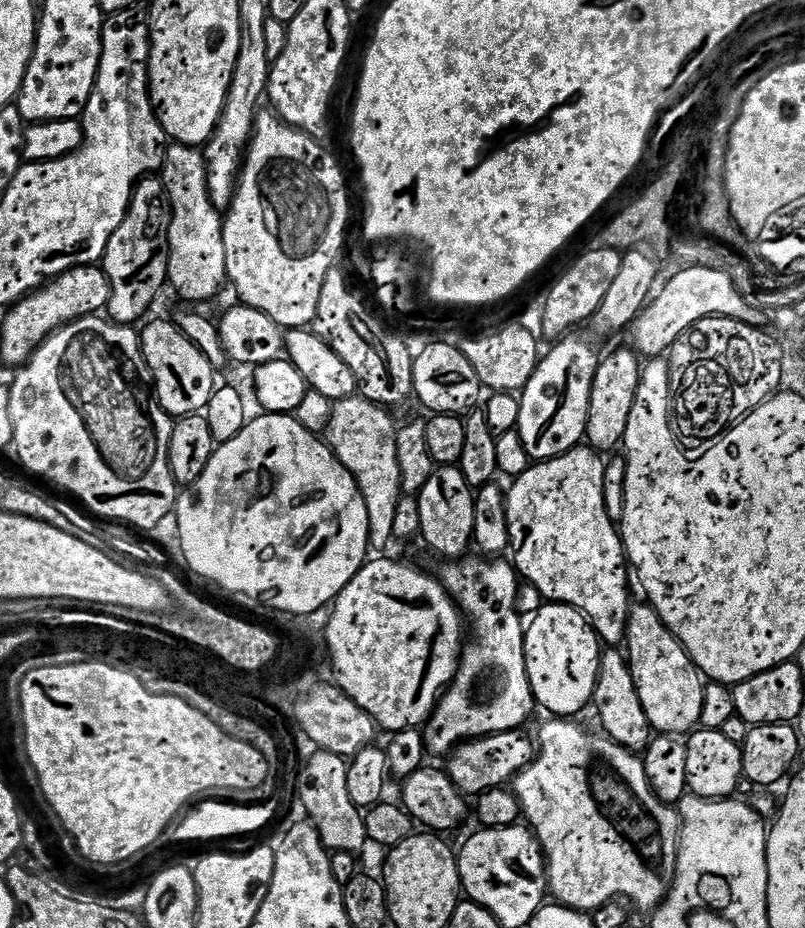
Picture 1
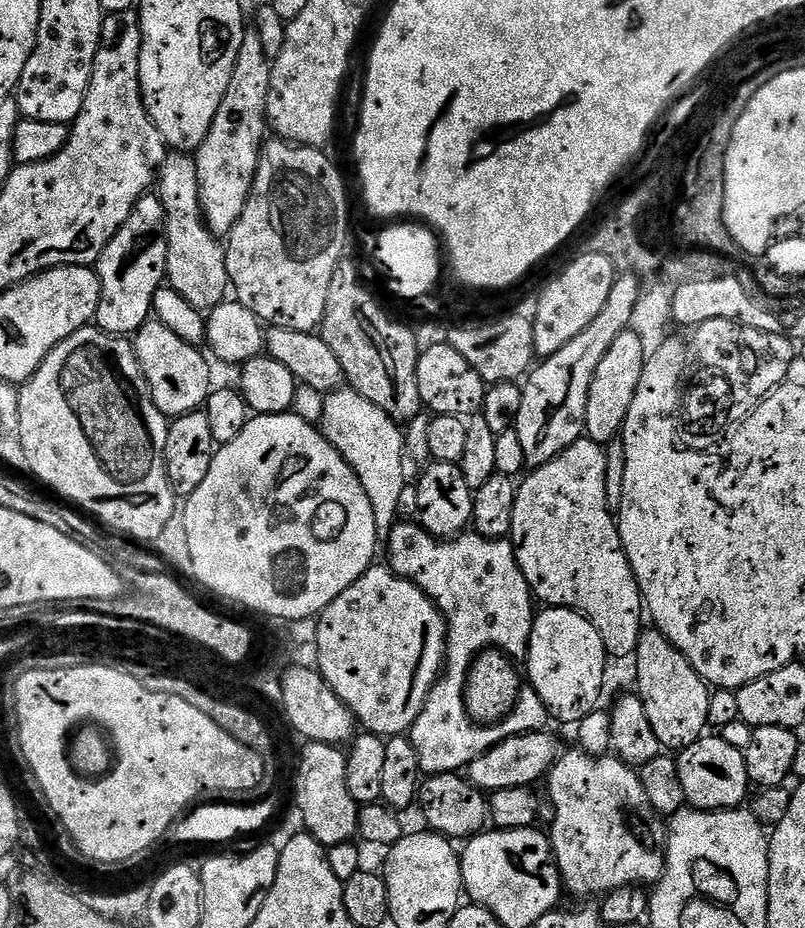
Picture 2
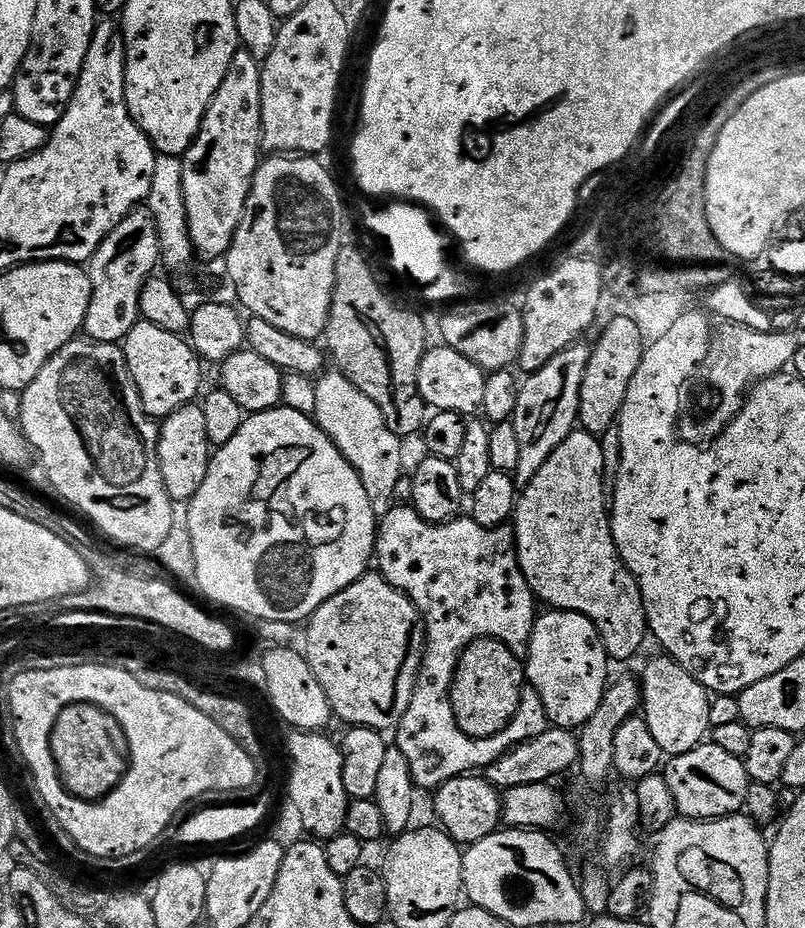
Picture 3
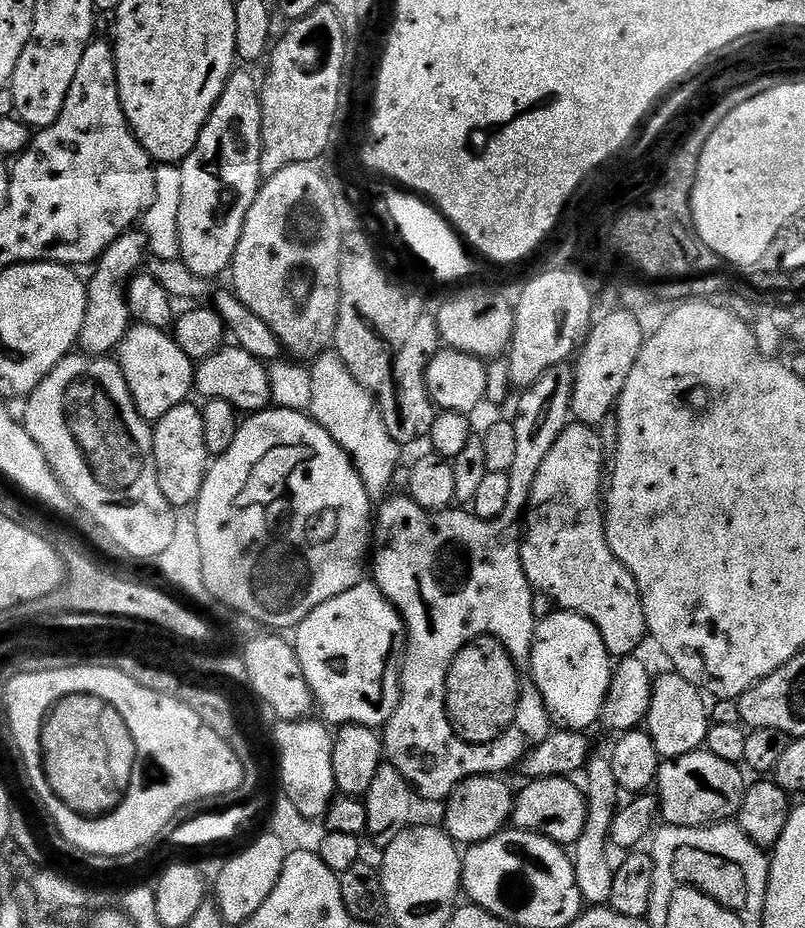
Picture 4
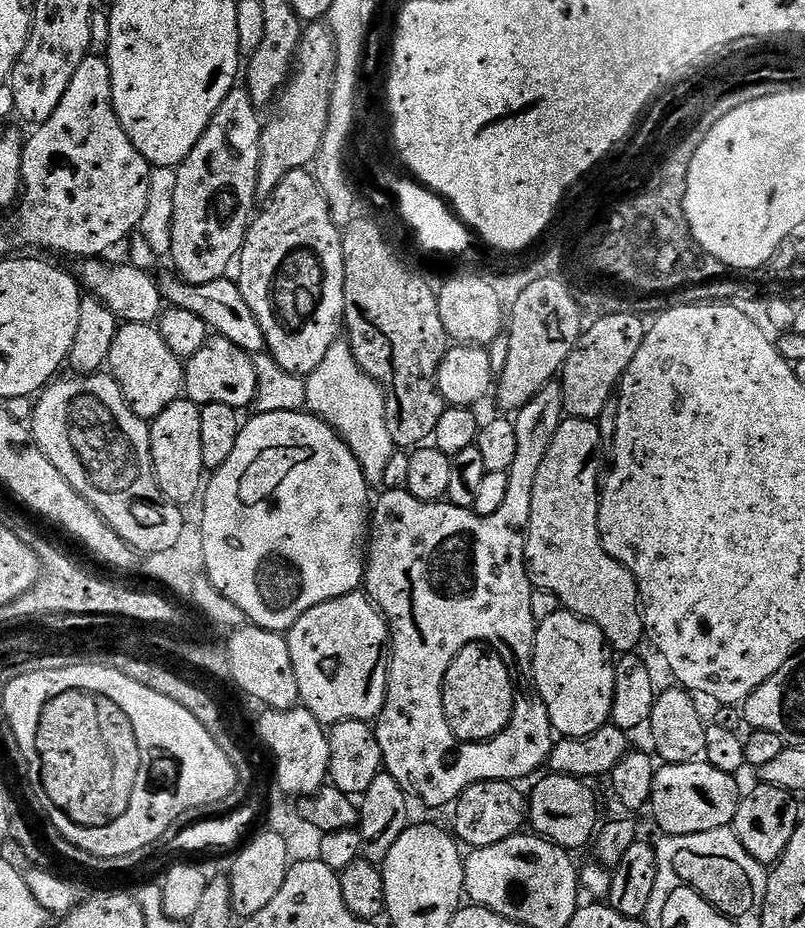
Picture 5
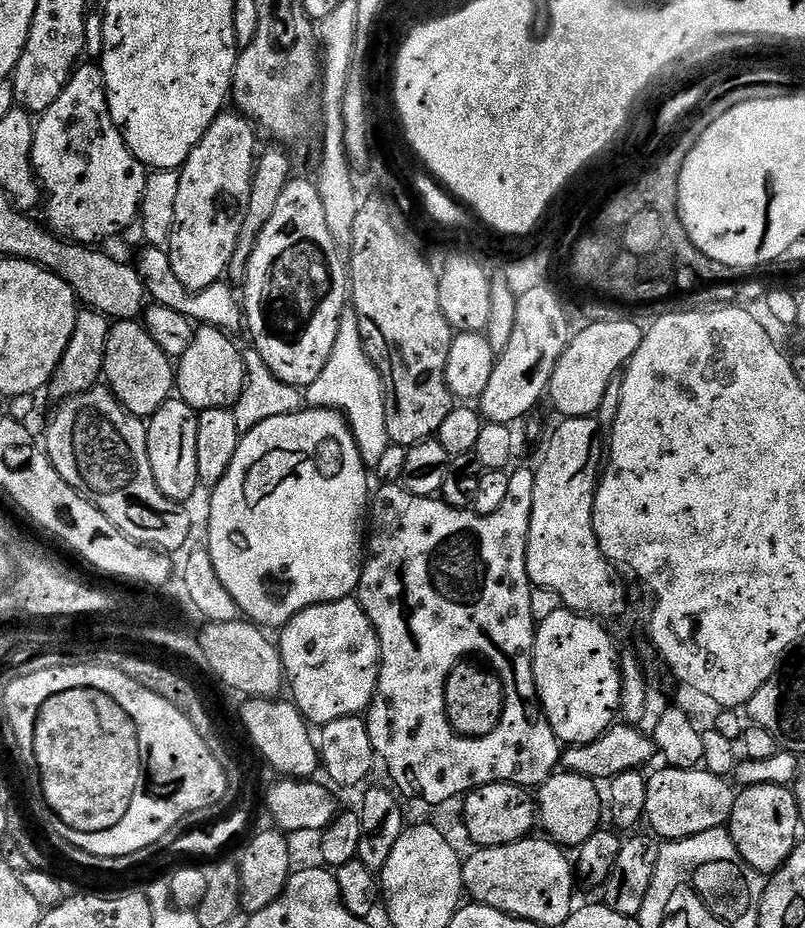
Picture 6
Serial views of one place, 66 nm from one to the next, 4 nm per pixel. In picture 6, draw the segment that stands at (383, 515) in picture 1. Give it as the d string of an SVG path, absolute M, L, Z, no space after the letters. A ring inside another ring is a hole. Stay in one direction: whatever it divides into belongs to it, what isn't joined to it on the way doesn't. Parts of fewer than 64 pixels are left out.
M351 306L342 310L342 318L338 322L338 338L334 338L334 350L330 350L330 362L326 362L322 374L318 374L318 378L314 378L314 382L308 385L306 400L311 407L328 408L332 412L339 412L347 420L348 429L354 434L354 442L362 454L365 465L375 470L390 443L386 430L386 394L382 374L374 366L374 362L370 362L364 349L362 330L358 328L358 314Z

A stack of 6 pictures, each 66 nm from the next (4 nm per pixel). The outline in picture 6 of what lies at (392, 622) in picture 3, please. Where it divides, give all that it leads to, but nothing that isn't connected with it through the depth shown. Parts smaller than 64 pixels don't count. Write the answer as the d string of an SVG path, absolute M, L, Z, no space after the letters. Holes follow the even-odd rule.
M359 599L335 600L302 610L284 625L279 636L278 647L284 663L284 674L290 688L292 684L291 703L295 704L309 725L323 726L334 722L334 718L367 713L380 677L380 635L362 610Z

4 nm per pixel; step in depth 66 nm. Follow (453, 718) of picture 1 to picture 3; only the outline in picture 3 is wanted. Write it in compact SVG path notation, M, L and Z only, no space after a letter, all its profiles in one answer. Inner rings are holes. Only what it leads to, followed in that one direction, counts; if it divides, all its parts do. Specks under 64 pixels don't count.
M394 506L384 516L379 517L374 560L377 565L380 563L378 571L386 578L386 582L390 582L390 586L394 586L399 592L406 593L416 603L416 609L420 612L426 629L426 651L424 662L420 665L420 675L416 678L414 698L394 729L394 747L402 750L406 762L410 762L410 772L417 789L435 790L459 776L487 770L495 760L502 758L502 754L542 734L545 728L549 727L548 715L544 713L542 702L530 686L527 687L527 695L523 695L520 717L517 717L512 728L508 728L508 732L504 732L504 736L496 736L496 740L480 740L480 744L464 740L464 736L456 731L452 714L449 712L448 680L451 680L452 667L463 644L468 644L473 637L492 636L508 643L514 653L525 653L527 644L532 641L532 627L536 624L538 601L520 569L516 557L516 533L511 527L487 528L478 526L478 522L470 518L432 524L418 515L411 506Z

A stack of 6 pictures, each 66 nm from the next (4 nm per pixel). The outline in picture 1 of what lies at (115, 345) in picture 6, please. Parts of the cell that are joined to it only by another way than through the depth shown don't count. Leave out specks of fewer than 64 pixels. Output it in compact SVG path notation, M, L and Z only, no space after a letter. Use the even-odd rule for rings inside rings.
M171 319L156 320L153 324L147 324L143 325L145 328L140 332L140 341L146 362L152 371L154 391L160 405L173 418L203 413L218 387L218 376L211 362Z

